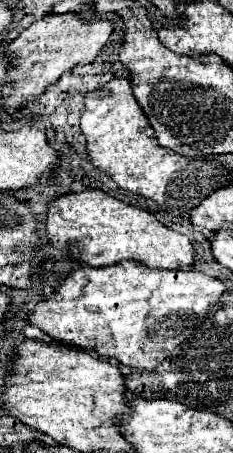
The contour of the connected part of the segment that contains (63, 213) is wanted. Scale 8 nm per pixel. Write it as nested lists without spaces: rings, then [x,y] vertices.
[[[85,190],[85,192],[69,192],[57,198],[47,212],[47,240],[57,248],[67,248],[79,260],[89,266],[111,266],[121,260],[139,260],[149,264],[151,268],[169,268],[169,270],[187,270],[195,264],[195,248],[191,240],[173,228],[163,226],[151,212],[123,204],[121,200],[105,194],[103,190]]]

